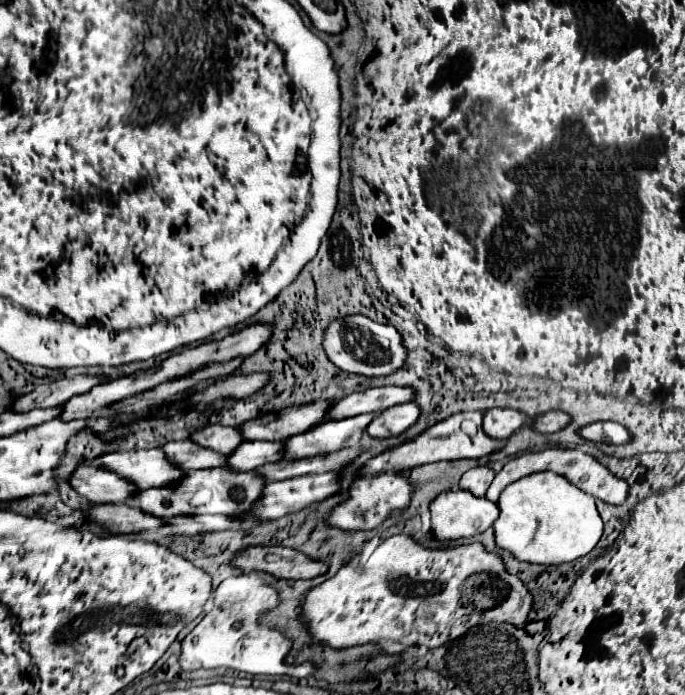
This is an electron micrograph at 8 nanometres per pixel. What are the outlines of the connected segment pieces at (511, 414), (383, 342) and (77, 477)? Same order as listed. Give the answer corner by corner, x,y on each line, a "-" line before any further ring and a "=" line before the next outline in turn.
490,408
490,410
484,410
482,416
484,416
482,428
494,440
506,440
528,420
526,414
512,408
=
348,314
342,320
332,320
322,334
322,348
332,364
344,372
362,376
384,376
402,368
406,350
400,346
400,334
394,326
378,324
362,314
=
92,464
78,466
70,478
70,486
74,488
74,492
96,504
120,504
136,492
136,486
132,482
116,476
110,470
96,468

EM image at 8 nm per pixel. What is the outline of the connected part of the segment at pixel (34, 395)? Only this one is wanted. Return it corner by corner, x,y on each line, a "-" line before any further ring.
74,376
74,378
64,378
64,380
56,380
48,386
40,386
28,394
20,394
14,398
12,402
12,410
32,410
32,408
52,408
52,406
60,406
66,400
70,400
76,394
84,394
88,392
92,386
108,382
108,378
104,376

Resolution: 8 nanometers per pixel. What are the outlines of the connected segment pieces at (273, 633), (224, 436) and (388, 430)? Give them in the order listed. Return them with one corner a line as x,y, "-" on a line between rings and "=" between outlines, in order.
256,572
230,576
220,582
214,590
212,610
202,616
196,628
182,640
180,666
182,670
198,670
198,668
218,668
226,666
232,670
242,670
248,674
262,676
294,676
306,678
314,672
310,662
290,666
286,664
286,656
290,652
290,640
284,638
278,630
268,626
258,626
258,614
274,608
278,604
278,592
268,586
=
208,424
204,428
198,428
190,434
190,440
200,444
202,448
212,448
220,454
230,454
244,438
238,434
234,426
222,426
222,424
=
414,402
386,408
384,412
374,414
374,420
366,426
366,434
374,436
374,438
398,436
408,426
412,426
418,416
420,416
420,410
418,410
418,406

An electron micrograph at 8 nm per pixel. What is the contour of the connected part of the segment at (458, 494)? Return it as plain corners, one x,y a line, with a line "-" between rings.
448,490
436,496
436,500
430,504
432,510
432,534
438,540
456,540
456,538
470,538
474,534
484,532
490,528
498,516
498,506
490,502
488,498
472,496
468,490

